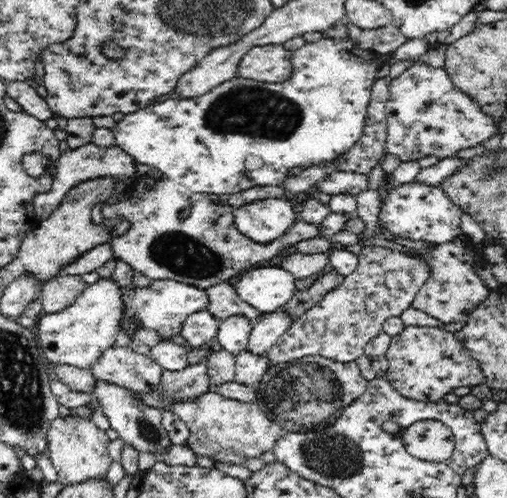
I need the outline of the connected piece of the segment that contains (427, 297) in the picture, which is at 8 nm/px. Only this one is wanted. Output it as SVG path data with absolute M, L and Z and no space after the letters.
M463 235L457 236L451 242L443 244L428 244L426 249L419 249L423 256L413 256L417 259L427 261L427 266L431 267L428 273L429 278L424 286L417 292L412 307L426 312L429 316L440 320L445 324L455 324L455 322L466 322L470 312L484 302L489 296L490 290L485 287L485 283L479 279L479 275L474 270L474 266L486 262L483 253L477 253L477 247L468 243Z

